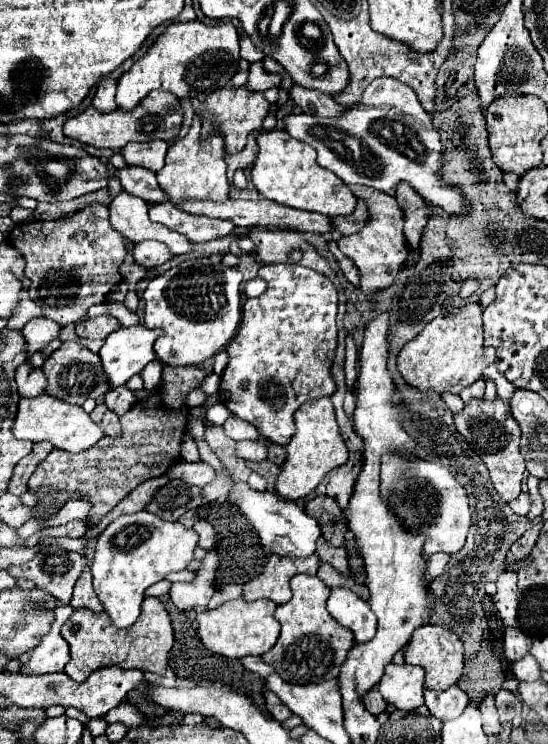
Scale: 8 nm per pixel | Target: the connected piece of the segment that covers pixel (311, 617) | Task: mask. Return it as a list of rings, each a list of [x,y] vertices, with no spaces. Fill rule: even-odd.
[[[294,575],[290,579],[292,599],[284,605],[278,605],[276,619],[282,625],[282,633],[276,645],[262,655],[266,663],[276,667],[280,677],[288,683],[322,683],[338,677],[342,663],[346,661],[348,651],[354,645],[352,631],[340,627],[326,609],[330,589],[312,575]]]

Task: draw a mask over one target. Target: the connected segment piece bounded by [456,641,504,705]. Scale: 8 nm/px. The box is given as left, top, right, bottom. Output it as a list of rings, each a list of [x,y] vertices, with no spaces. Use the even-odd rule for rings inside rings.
[[[484,641],[478,657],[474,661],[466,661],[464,673],[456,685],[470,697],[470,703],[478,705],[486,695],[496,695],[502,689],[502,683],[502,665],[490,651],[488,641]]]

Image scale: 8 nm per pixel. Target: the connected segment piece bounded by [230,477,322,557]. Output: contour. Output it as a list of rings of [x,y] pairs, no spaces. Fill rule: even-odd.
[[[232,477],[232,493],[240,511],[248,517],[248,521],[254,525],[254,529],[260,535],[260,543],[266,553],[278,553],[278,555],[292,555],[292,557],[310,557],[318,551],[318,541],[322,539],[322,531],[318,523],[304,513],[294,501],[286,501],[280,495],[274,495],[270,491],[254,491],[244,481],[236,481]]]

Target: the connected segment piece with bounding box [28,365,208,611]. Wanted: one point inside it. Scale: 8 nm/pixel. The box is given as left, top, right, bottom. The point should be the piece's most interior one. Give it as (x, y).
(152, 431)

